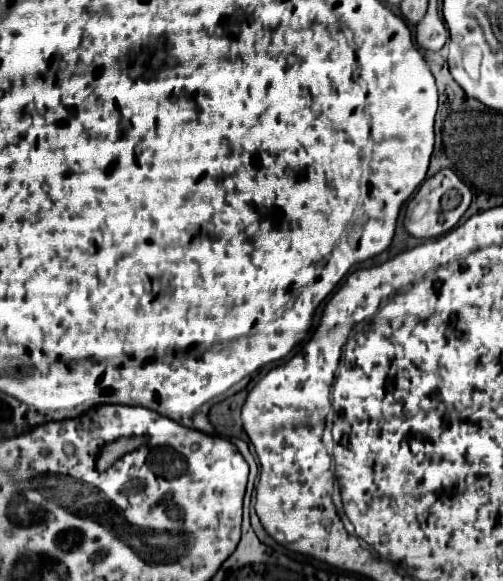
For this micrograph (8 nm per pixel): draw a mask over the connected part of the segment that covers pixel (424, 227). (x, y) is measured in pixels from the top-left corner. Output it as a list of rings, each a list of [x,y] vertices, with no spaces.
[[[441,169],[433,177],[425,179],[417,191],[417,195],[407,203],[405,209],[405,231],[417,239],[433,239],[449,233],[471,203],[469,187],[453,175],[451,169]]]

